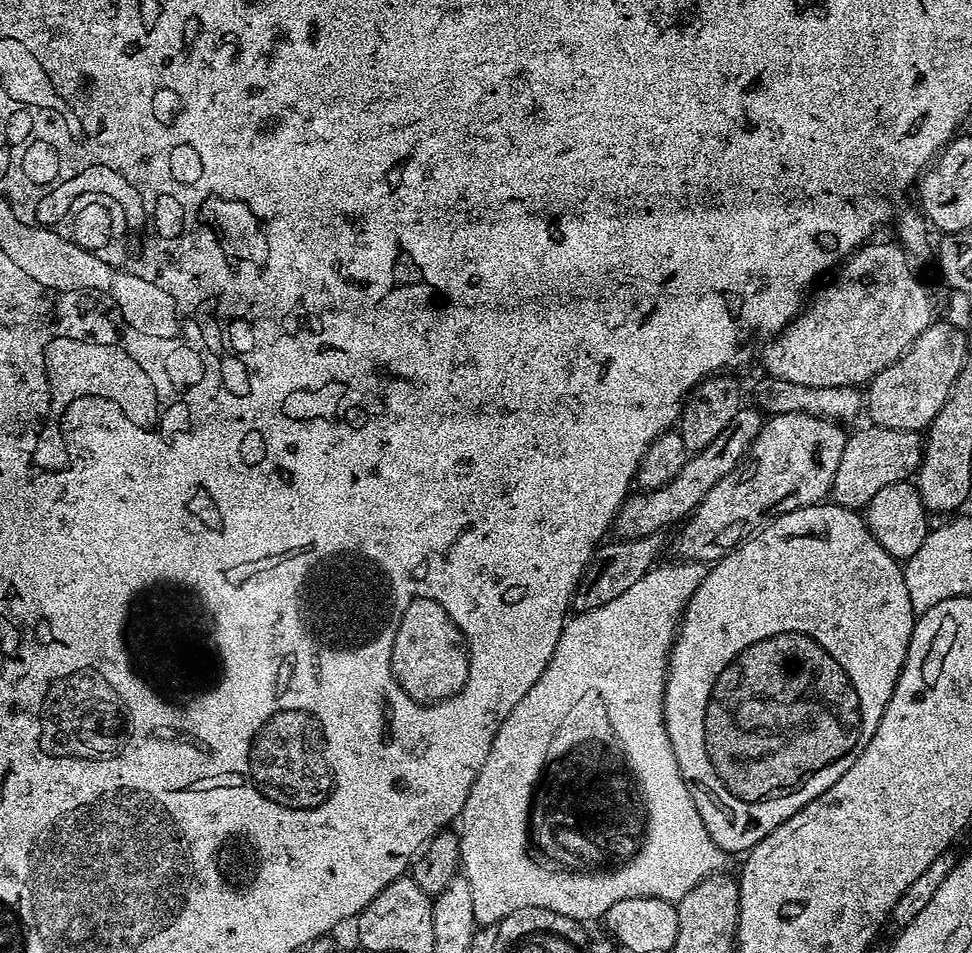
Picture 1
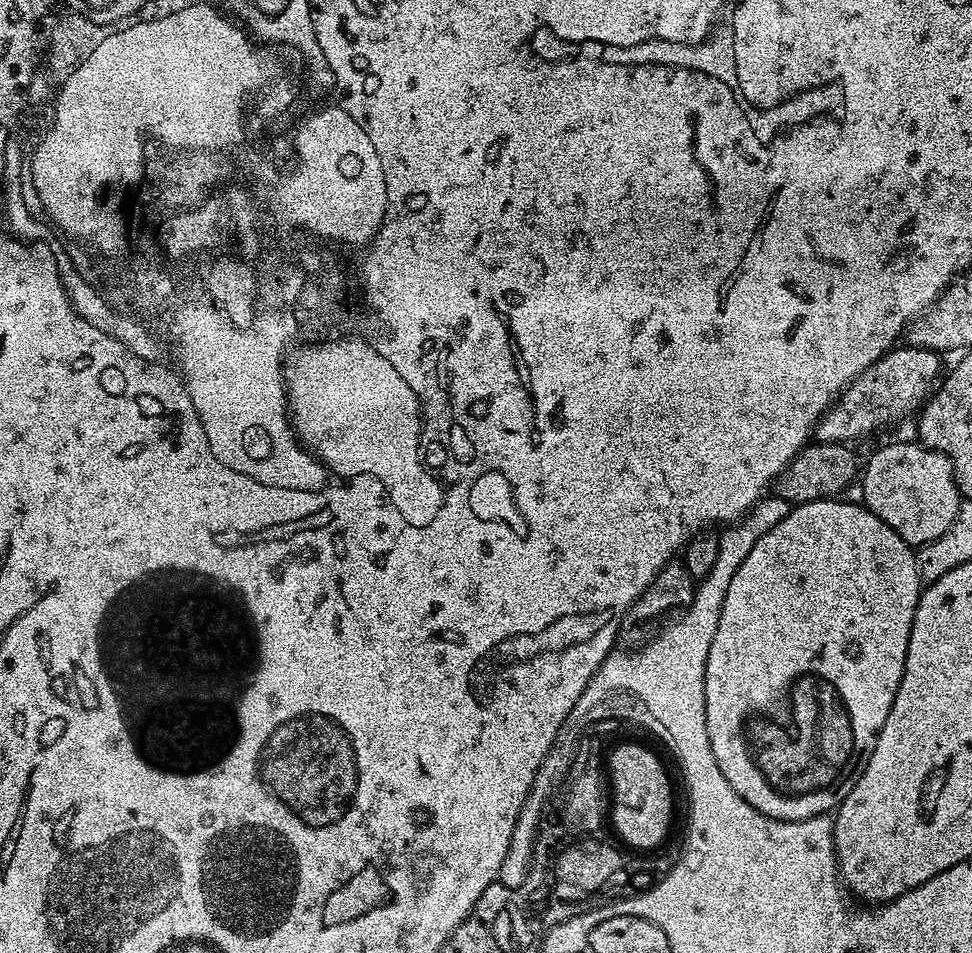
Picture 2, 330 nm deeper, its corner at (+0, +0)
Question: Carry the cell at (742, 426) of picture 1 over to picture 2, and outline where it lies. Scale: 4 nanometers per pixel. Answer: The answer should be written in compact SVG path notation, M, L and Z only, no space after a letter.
M892 348L885 356L878 358L878 362L866 366L866 370L862 370L862 374L858 374L858 378L854 378L854 382L850 382L850 386L824 411L816 423L815 443L851 445L852 440L872 436L879 428L888 428L906 419L911 412L912 415L919 413L941 379L940 360L941 353L933 352L931 348Z

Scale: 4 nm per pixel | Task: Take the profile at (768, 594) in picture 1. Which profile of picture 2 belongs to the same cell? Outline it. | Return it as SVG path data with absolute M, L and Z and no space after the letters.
M833 498L795 505L792 512L774 526L774 530L762 534L762 538L754 542L754 550L746 554L734 578L730 578L730 590L726 590L726 598L722 602L722 618L718 618L718 630L714 630L714 638L710 642L704 675L710 750L714 750L722 778L726 778L726 782L730 782L730 786L734 786L740 797L754 806L754 810L775 820L814 818L839 808L846 794L850 794L874 750L878 734L886 722L886 714L890 714L894 694L898 694L921 591L922 581L916 569L913 545L894 534L882 518L875 516L860 502L847 504L844 498Z

